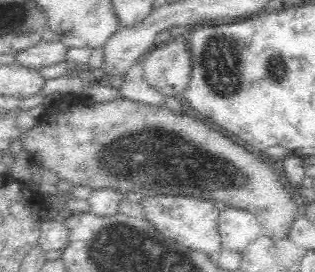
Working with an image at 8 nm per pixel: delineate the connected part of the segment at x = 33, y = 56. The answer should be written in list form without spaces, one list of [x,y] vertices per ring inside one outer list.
[[[54,39],[52,41],[43,41],[36,46],[31,46],[16,53],[16,62],[40,70],[44,66],[54,66],[58,62],[67,62],[66,52],[68,46],[62,41]]]

